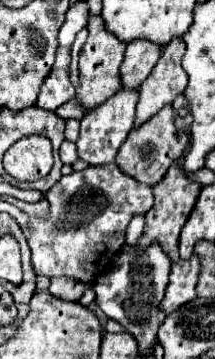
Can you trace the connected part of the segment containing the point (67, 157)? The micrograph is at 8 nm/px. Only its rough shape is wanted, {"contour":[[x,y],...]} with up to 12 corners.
{"contour":[[63,142],[59,156],[63,164],[77,160],[77,146]]}

